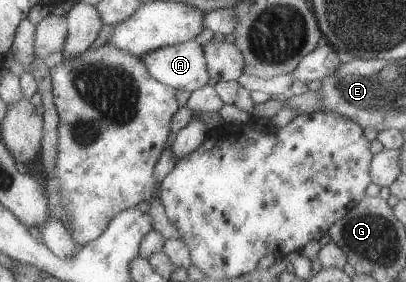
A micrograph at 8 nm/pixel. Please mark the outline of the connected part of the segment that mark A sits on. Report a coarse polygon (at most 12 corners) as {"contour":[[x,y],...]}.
{"contour":[[194,39],[145,52],[149,76],[192,93],[209,78]]}

